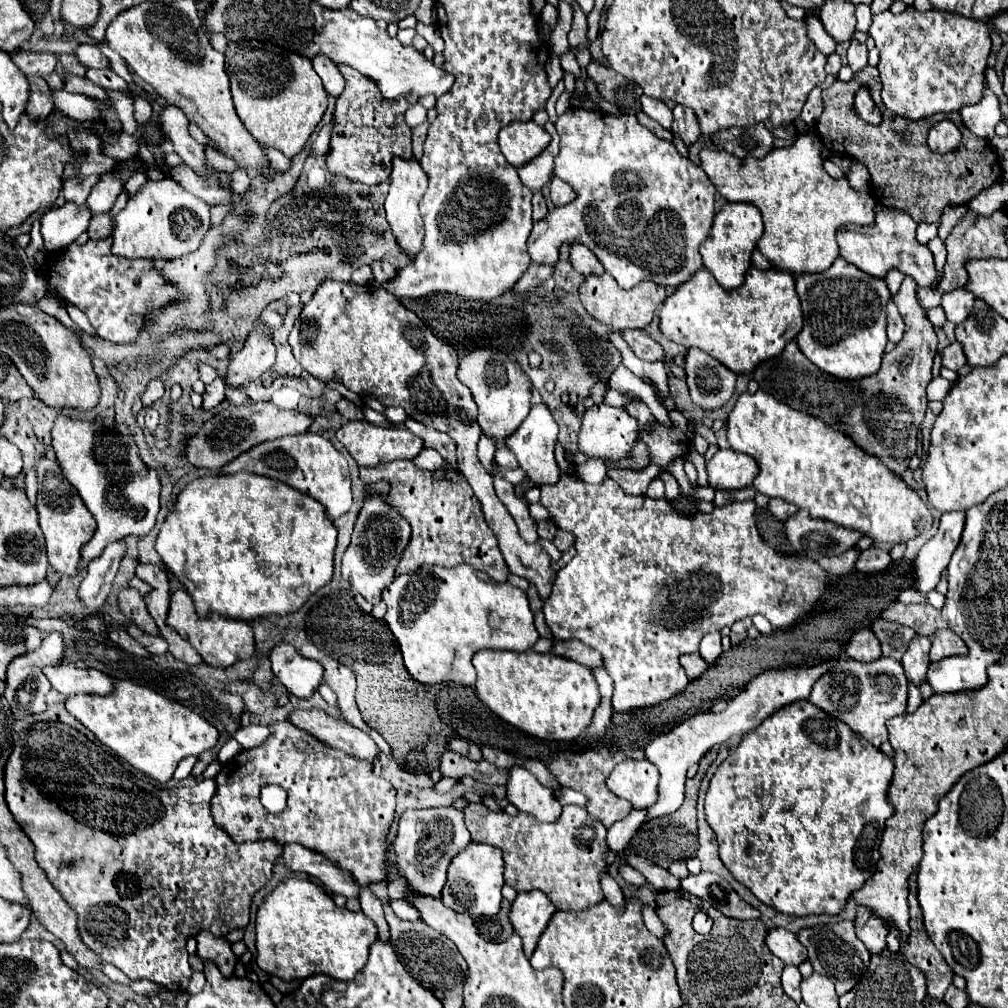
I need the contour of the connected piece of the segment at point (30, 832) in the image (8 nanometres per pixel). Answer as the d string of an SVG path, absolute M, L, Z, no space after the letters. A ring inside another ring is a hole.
M17 744L7 760L5 766L5 800L7 806L13 814L13 818L17 820L17 824L23 828L23 832L29 836L29 840L35 844L35 860L37 864L43 868L43 872L47 874L49 882L61 892L61 896L65 898L65 902L77 912L79 916L79 932L83 942L101 956L103 962L109 962L113 966L117 966L121 972L125 972L131 980L151 980L171 992L187 992L189 980L193 970L187 968L187 950L185 950L185 940L187 936L195 936L201 930L209 930L215 936L223 936L223 932L227 934L233 928L245 928L249 922L249 910L251 910L251 898L253 894L271 878L271 870L275 860L281 856L283 846L277 844L275 840L255 840L255 842L245 842L245 844L235 844L231 840L231 836L227 836L227 832L223 832L213 816L211 816L211 800L215 796L215 780L201 780L197 786L193 788L161 788L155 780L151 782L149 776L145 776L143 772L135 770L131 764L127 764L125 760L119 760L117 754L113 752L105 752L103 758L109 758L109 770L111 770L111 778L105 778L101 774L93 774L91 776L83 774L83 778L79 774L75 774L77 778L67 778L65 782L59 780L33 780L29 776L23 776L23 748L21 744Z

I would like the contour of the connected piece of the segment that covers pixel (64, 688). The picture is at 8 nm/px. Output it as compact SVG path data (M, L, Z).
M59 664L43 668L51 686L65 694L111 694L115 690L115 680L95 668L77 668L73 664Z

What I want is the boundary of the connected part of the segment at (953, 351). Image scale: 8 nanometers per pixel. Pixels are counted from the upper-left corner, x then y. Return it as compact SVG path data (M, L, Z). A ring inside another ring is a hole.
M959 342L949 344L949 346L941 352L941 356L943 356L943 366L949 368L949 370L959 370L959 368L963 368L963 366L967 364L967 360L965 360L965 356L963 356L963 346L961 346Z

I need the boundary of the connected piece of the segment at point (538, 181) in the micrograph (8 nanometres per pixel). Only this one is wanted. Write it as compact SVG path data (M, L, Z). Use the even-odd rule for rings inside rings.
M547 122L544 128L553 136L551 144L535 160L531 160L529 164L517 168L521 182L525 186L529 186L529 190L533 190L533 192L539 192L553 178L553 168L555 168L553 160L559 154L559 136L557 136L555 125Z

